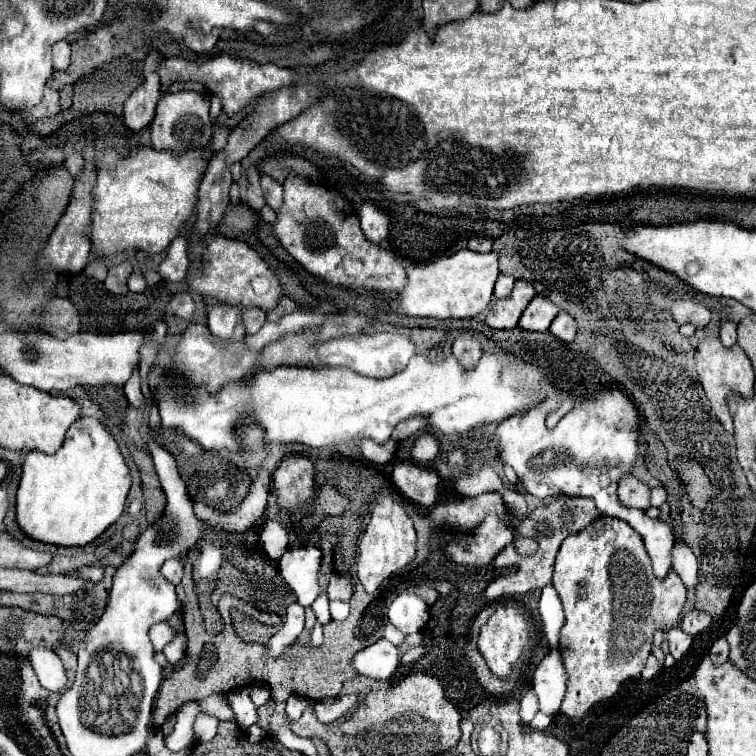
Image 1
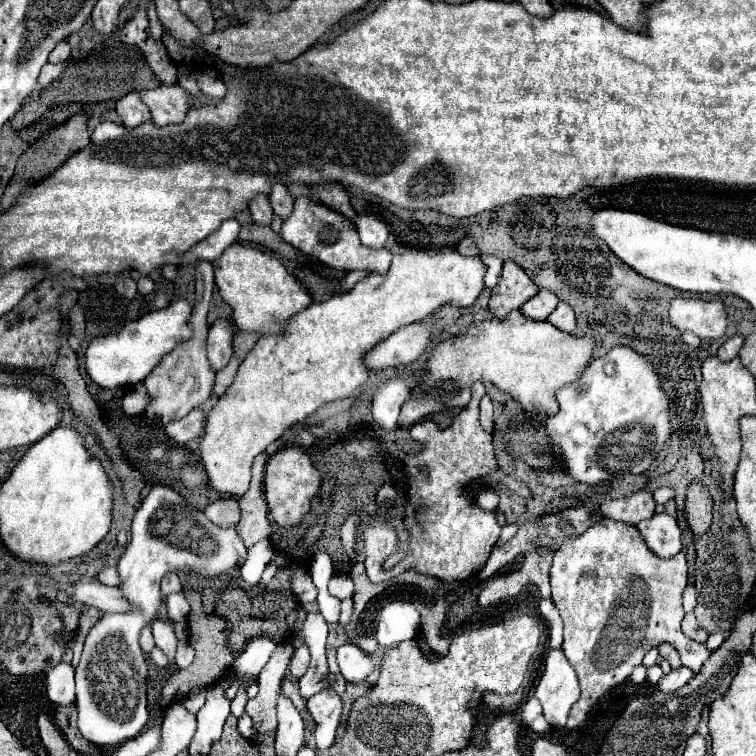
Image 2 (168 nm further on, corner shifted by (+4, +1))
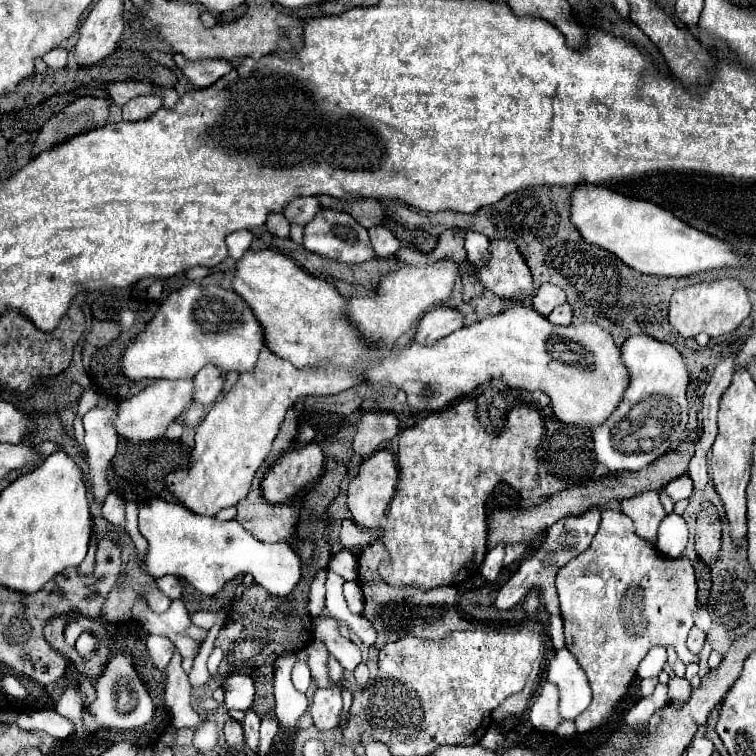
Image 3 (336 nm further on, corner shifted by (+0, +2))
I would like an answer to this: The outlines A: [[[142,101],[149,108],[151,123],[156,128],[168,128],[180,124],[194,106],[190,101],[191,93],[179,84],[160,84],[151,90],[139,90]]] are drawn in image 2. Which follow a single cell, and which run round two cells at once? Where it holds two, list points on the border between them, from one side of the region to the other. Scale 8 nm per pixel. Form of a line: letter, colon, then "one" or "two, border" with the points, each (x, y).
A: one

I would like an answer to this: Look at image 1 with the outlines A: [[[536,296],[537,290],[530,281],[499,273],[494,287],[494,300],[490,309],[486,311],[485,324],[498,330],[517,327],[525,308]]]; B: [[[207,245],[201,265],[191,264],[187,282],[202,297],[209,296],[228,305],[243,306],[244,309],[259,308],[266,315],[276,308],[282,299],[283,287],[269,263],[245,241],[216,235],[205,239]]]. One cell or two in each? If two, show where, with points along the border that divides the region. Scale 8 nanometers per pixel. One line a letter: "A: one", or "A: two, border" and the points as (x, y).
A: two, border (515, 279), (512, 289), (506, 297), (494, 299)
B: one

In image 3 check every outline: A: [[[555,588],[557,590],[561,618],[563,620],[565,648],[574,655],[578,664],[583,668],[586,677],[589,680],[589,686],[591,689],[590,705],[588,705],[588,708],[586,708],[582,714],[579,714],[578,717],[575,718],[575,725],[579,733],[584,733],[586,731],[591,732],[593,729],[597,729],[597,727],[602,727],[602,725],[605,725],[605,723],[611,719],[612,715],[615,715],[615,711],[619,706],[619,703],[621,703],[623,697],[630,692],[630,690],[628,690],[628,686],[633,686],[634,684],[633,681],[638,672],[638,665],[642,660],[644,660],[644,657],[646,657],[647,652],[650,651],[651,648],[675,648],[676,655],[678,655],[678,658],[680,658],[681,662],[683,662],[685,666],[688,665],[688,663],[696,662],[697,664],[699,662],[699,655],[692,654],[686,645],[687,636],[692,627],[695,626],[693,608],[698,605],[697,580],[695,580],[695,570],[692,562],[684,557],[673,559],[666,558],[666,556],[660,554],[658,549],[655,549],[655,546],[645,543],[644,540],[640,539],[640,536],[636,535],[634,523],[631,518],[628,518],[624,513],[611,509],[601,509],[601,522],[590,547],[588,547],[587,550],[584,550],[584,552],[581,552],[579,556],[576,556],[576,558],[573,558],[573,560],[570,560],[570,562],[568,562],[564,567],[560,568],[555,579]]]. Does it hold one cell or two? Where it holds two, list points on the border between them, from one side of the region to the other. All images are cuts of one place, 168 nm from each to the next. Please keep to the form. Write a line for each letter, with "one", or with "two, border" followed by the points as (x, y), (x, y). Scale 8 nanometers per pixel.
A: one

